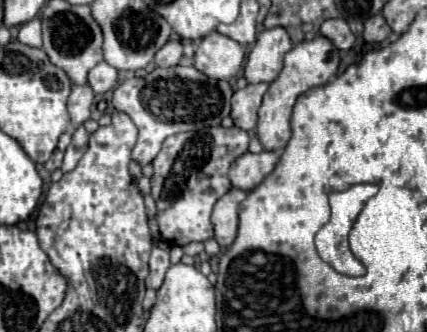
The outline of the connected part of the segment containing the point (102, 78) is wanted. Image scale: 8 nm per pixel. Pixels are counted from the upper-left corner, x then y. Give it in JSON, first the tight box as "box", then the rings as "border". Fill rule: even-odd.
{"box":[89,61,117,95],"border":[[[101,61],[99,65],[95,65],[91,71],[89,71],[89,85],[95,93],[99,95],[105,95],[109,93],[115,85],[117,85],[117,69],[111,67],[109,63]]]}

